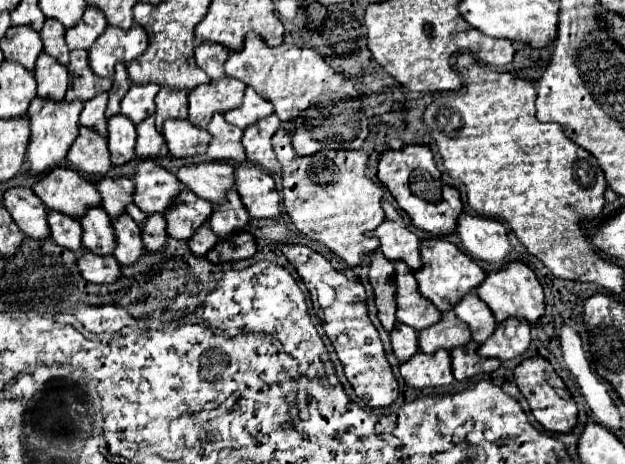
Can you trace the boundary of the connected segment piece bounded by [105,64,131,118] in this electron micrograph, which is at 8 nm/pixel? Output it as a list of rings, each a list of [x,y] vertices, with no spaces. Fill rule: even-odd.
[[[123,64],[115,66],[113,88],[111,88],[111,92],[109,92],[109,102],[107,102],[107,110],[105,110],[107,118],[119,114],[119,102],[121,102],[121,98],[127,94],[129,86],[131,86],[131,82],[129,82],[129,78],[127,78],[127,70],[125,70],[125,66],[123,66]]]

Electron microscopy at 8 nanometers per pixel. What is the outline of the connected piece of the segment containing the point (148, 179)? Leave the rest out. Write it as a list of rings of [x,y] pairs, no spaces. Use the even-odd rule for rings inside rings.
[[[143,160],[135,172],[135,204],[145,214],[165,214],[175,202],[173,198],[185,188],[173,174],[157,166],[153,160]]]

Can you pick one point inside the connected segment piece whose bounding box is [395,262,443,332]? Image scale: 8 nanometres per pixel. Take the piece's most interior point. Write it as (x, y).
(412, 309)

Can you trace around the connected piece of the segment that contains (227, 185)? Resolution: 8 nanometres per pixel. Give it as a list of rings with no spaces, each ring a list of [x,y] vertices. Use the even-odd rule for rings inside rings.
[[[199,162],[183,166],[177,178],[199,198],[221,204],[229,190],[235,188],[235,166],[221,162]]]

